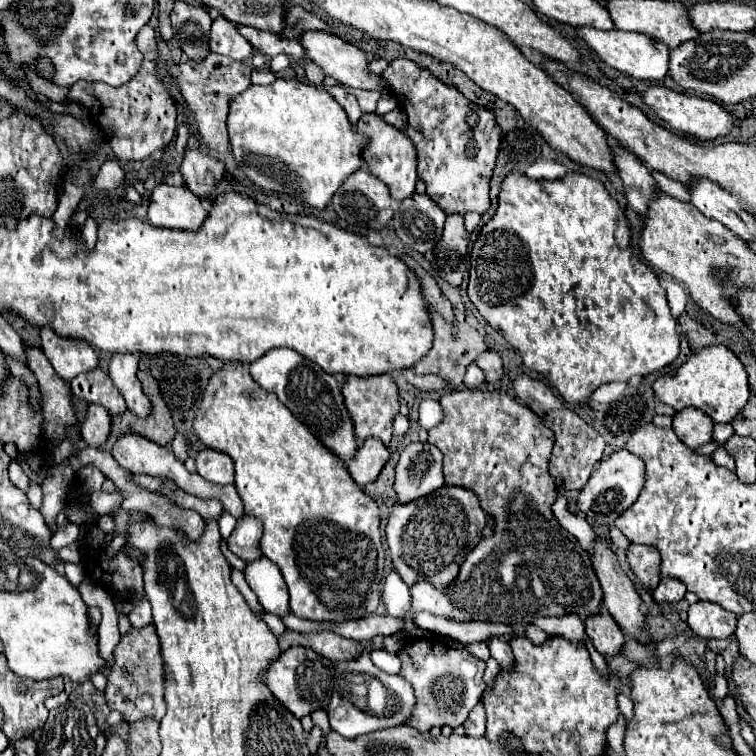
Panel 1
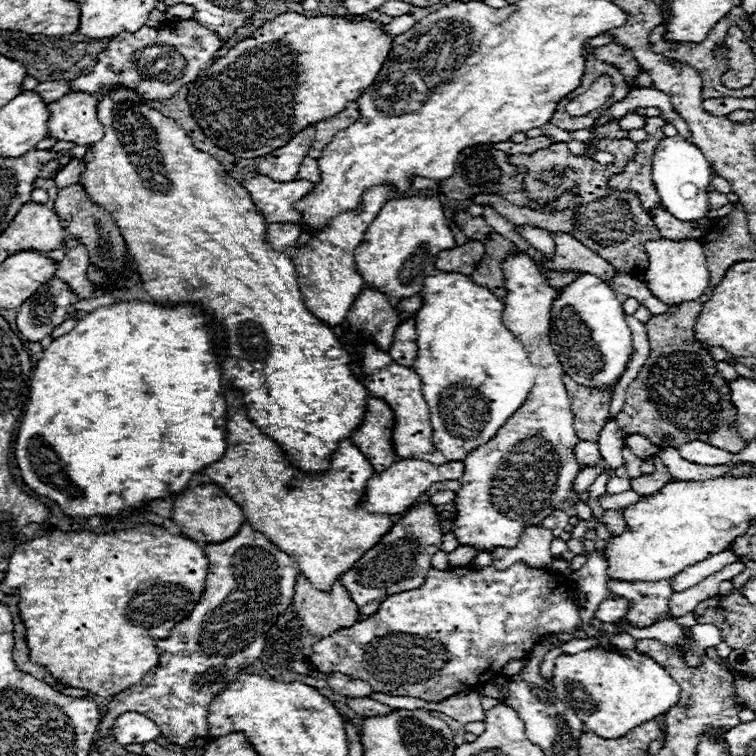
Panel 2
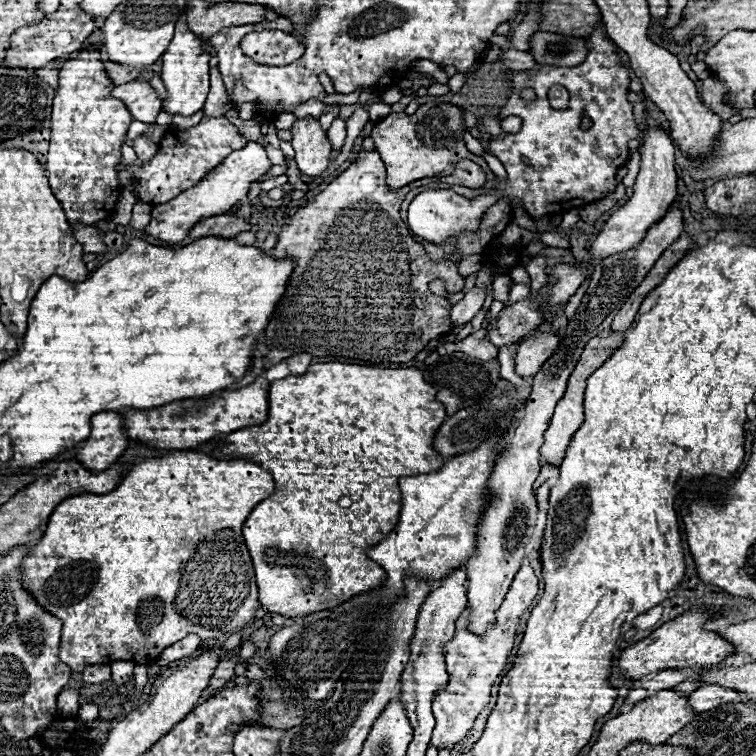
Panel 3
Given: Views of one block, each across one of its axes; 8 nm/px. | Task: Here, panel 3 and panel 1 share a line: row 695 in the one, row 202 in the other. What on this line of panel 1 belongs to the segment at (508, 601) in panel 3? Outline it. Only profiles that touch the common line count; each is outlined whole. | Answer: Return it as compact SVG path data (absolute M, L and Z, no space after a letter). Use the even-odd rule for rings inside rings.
M408 58L392 60L390 66L382 72L382 76L390 84L392 94L396 96L396 100L400 100L400 106L408 116L406 134L418 150L418 178L424 180L426 194L448 214L484 214L490 208L490 178L496 166L502 136L494 114L488 112L484 106L470 102L462 92L452 86L446 86L432 72L428 72L428 68L422 68L420 64Z

